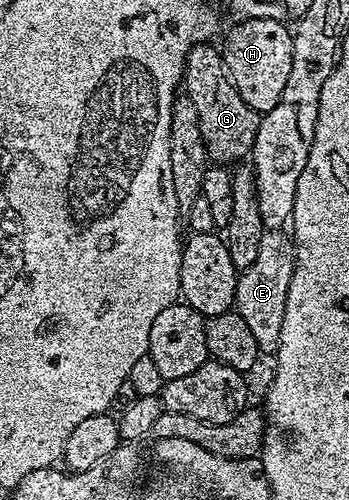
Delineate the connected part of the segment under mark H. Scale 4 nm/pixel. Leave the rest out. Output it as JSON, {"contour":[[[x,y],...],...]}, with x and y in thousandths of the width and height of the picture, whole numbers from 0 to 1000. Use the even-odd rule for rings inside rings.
{"contour":[[[734,38],[668,46],[645,70],[639,116],[656,142],[656,160],[673,170],[685,194],[742,226],[788,218],[834,148],[834,106],[840,72],[831,56],[808,42]]]}

